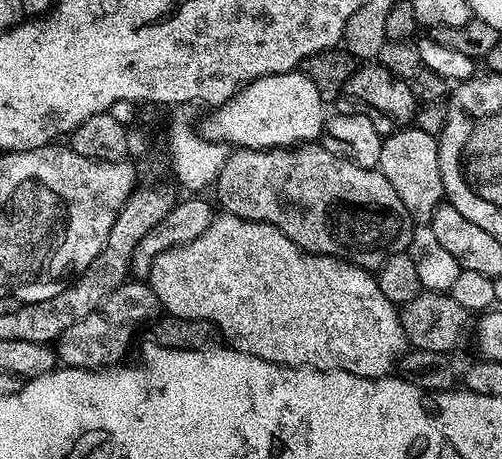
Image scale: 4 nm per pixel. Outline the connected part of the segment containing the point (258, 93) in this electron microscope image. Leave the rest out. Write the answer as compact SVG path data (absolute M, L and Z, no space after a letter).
M291 70L287 73L274 73L272 76L259 77L257 80L251 81L249 84L245 85L238 92L234 94L225 104L218 106L212 113L211 117L207 118L199 126L199 133L204 140L211 141L215 144L228 145L234 148L246 148L246 149L274 149L274 148L286 148L293 147L297 144L311 143L318 140L322 136L323 125L327 118L327 111L323 109L323 94L320 92L319 88L316 87L315 80L312 76L308 77L303 74L300 70Z

